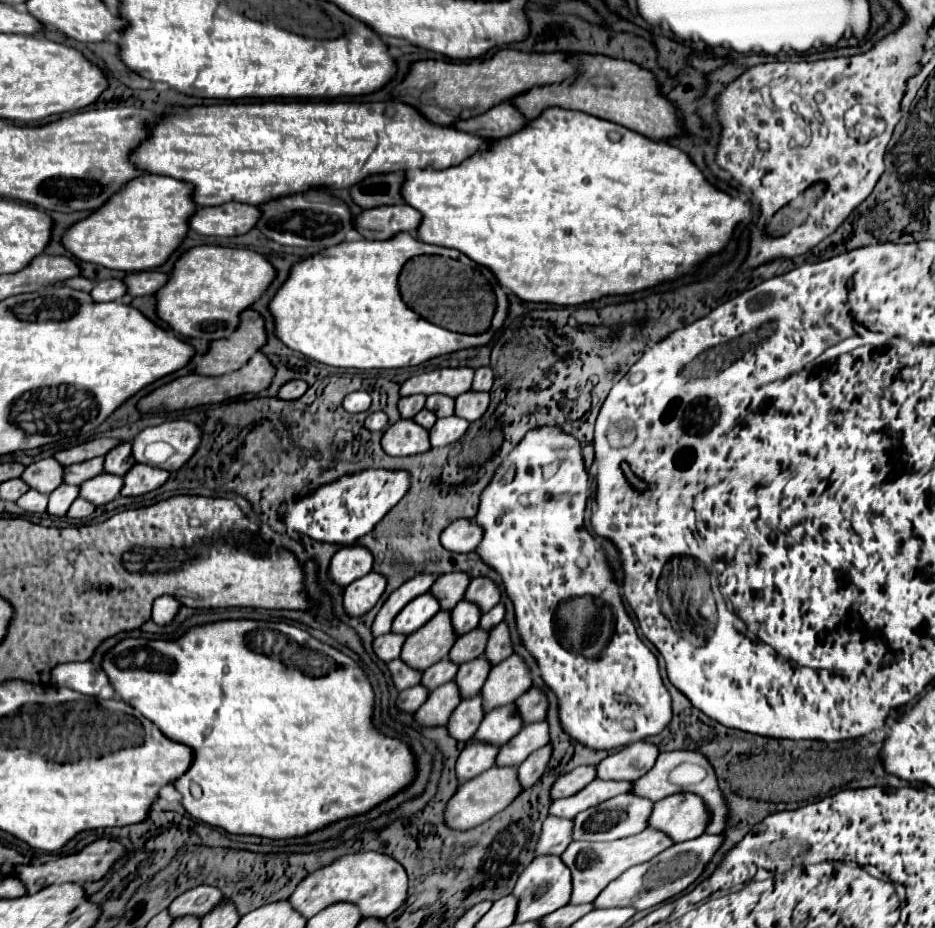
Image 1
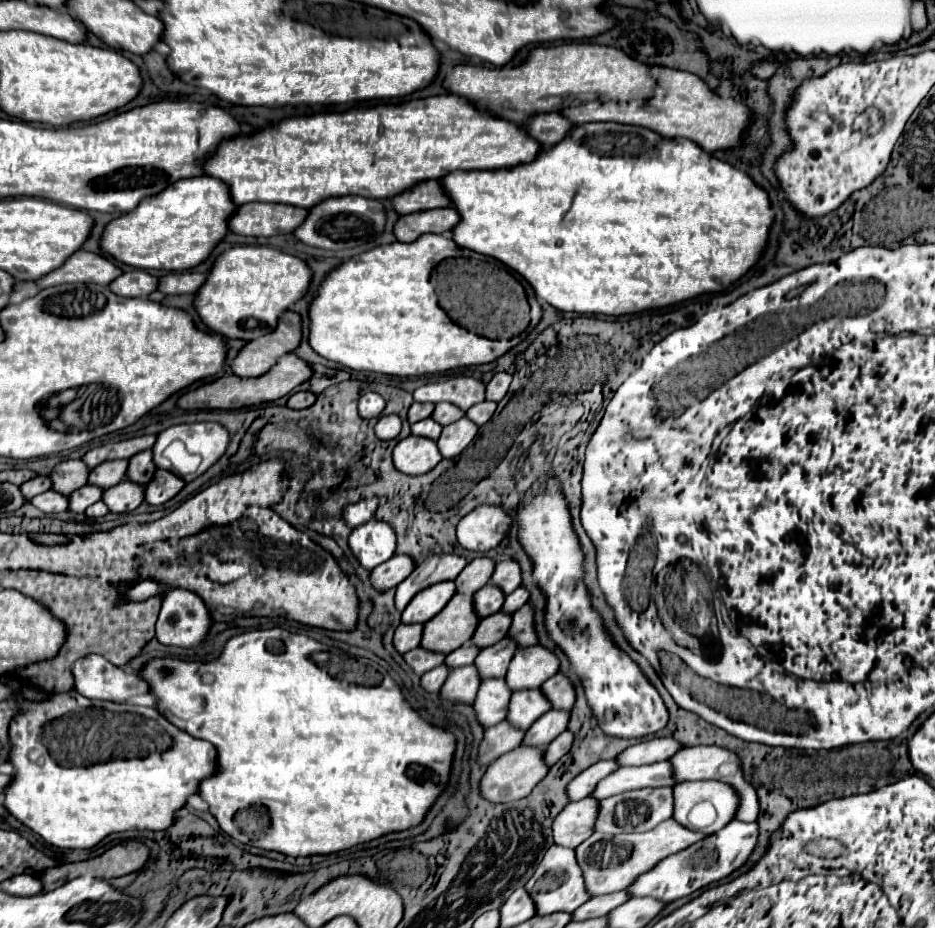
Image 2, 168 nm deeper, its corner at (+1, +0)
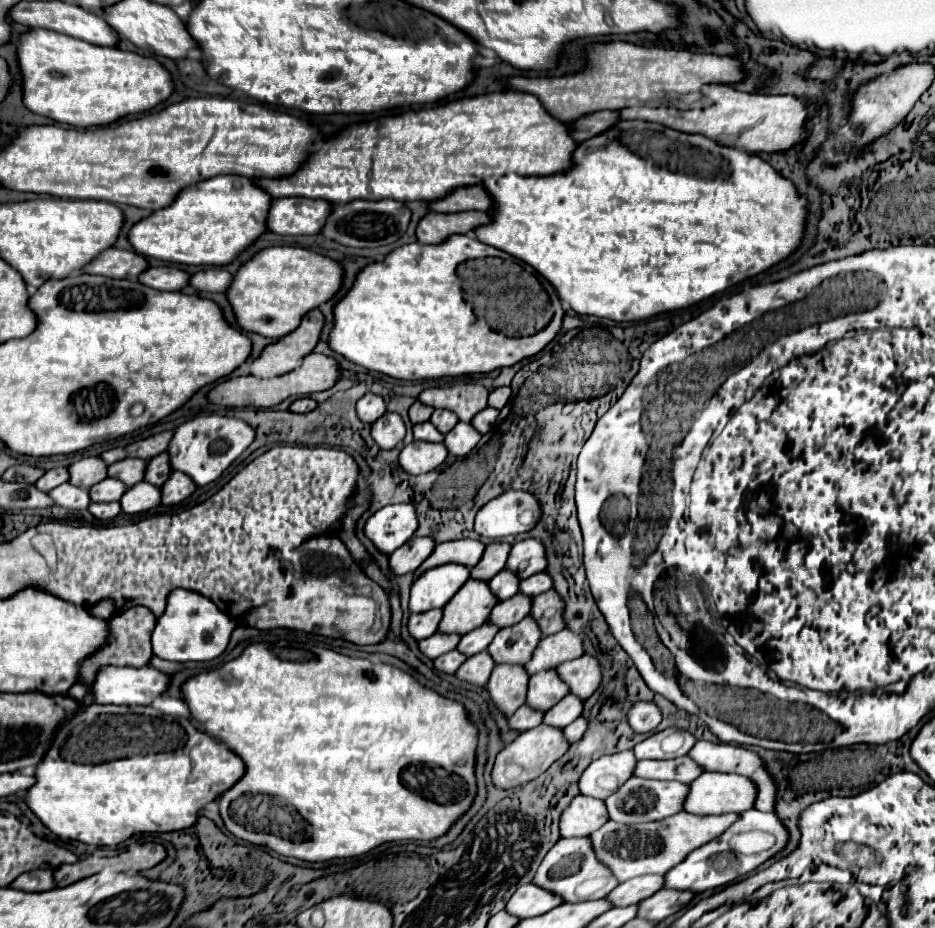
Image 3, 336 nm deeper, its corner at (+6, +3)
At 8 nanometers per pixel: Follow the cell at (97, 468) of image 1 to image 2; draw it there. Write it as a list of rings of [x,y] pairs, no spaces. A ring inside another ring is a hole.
[[[115,459],[115,461],[105,461],[89,471],[87,483],[97,485],[97,487],[113,487],[119,481],[125,479],[125,469],[127,469],[127,459]]]

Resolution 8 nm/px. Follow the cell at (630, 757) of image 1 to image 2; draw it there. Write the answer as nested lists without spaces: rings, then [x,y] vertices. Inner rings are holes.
[[[653,737],[641,743],[635,743],[627,747],[623,753],[617,755],[617,765],[619,767],[641,767],[641,765],[651,765],[657,761],[667,761],[681,745],[671,739],[671,737]]]

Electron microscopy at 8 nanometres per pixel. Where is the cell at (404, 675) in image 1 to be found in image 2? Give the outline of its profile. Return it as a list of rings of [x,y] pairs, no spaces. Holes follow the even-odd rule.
[[[417,647],[417,649],[411,649],[409,653],[405,653],[403,659],[405,659],[405,663],[413,669],[413,673],[421,677],[421,675],[425,675],[427,671],[439,667],[439,665],[443,663],[445,655],[433,653],[433,651],[425,651],[425,649]]]

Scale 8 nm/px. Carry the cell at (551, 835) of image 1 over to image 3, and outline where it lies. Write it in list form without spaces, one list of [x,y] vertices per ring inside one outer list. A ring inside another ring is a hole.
[[[576,796],[570,806],[564,810],[560,820],[560,834],[568,836],[590,836],[604,822],[608,822],[606,804],[590,796]]]

